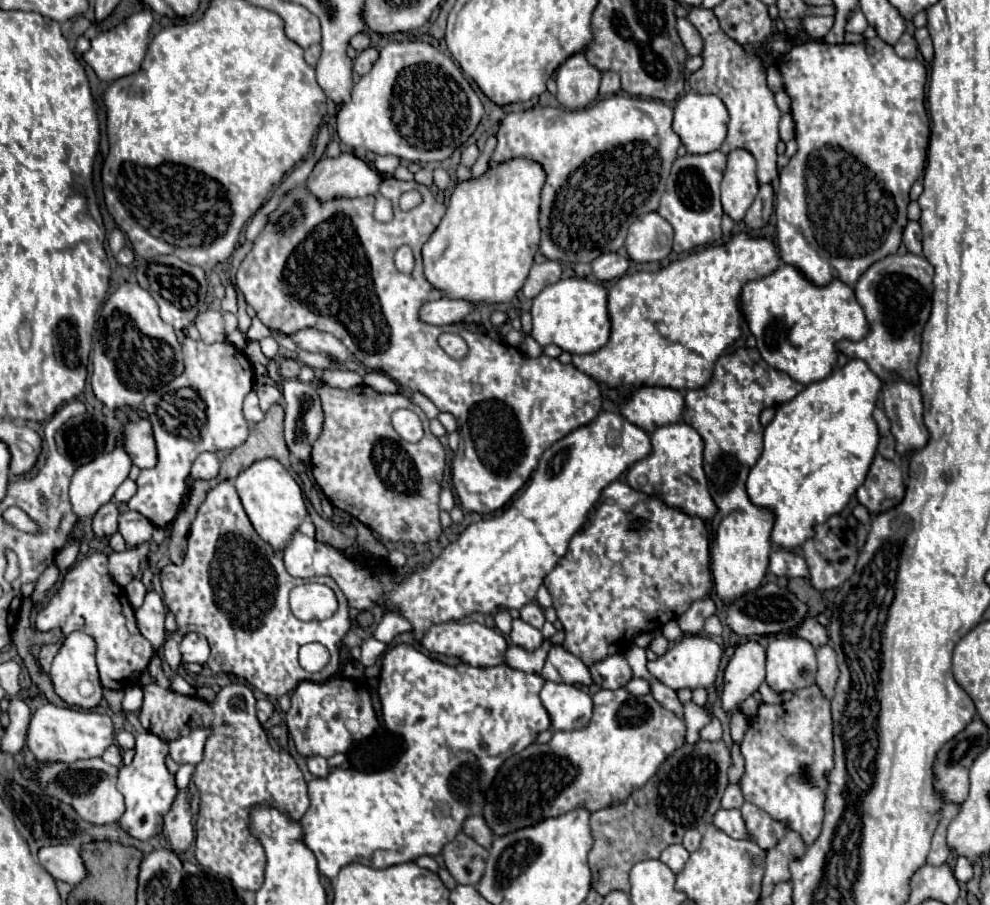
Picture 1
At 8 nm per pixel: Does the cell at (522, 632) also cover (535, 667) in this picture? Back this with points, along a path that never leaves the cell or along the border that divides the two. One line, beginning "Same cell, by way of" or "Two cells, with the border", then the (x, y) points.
Two cells, with the border (510, 643), (517, 645), (517, 647), (521, 647), (521, 649), (525, 649), (525, 651), (536, 652), (541, 650)

